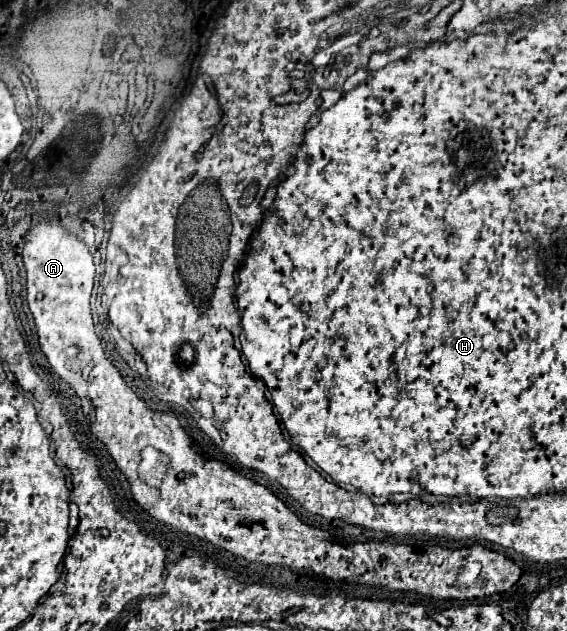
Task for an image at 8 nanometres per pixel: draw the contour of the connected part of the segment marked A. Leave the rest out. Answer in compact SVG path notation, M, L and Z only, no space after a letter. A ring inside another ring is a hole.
M40 221L30 227L24 249L22 249L22 257L24 257L24 267L28 273L28 305L36 321L38 339L40 339L40 347L44 355L48 357L56 375L64 379L76 391L78 399L82 401L82 411L92 433L96 435L96 439L104 443L116 467L126 475L134 501L158 523L172 527L180 533L210 541L212 545L218 545L246 561L288 567L298 575L326 577L334 581L360 581L368 585L380 585L386 589L428 595L434 599L478 599L478 597L502 593L518 581L520 567L512 563L510 559L506 559L504 555L484 549L482 545L468 547L468 549L426 547L422 549L422 555L420 555L417 551L419 548L415 549L414 546L408 544L394 544L388 541L365 543L336 541L330 539L322 529L302 523L270 489L234 473L226 463L206 458L198 453L198 447L184 433L184 429L180 427L174 415L152 411L130 387L126 387L120 371L106 359L106 353L94 331L94 321L92 321L92 311L90 311L94 261L82 241L66 233L66 229L54 221ZM468 561L478 561L482 565L482 573L480 573L478 583L460 591L456 589L456 573Z

